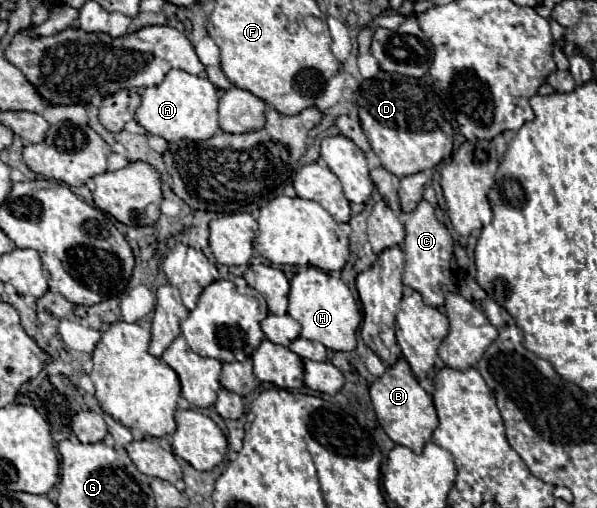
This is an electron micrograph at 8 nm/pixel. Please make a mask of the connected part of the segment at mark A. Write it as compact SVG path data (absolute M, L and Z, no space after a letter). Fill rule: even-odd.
M169 70L165 80L157 86L149 86L141 92L141 106L135 112L135 120L147 130L147 134L171 140L209 140L219 132L217 124L219 90L205 76L191 76L183 70Z

